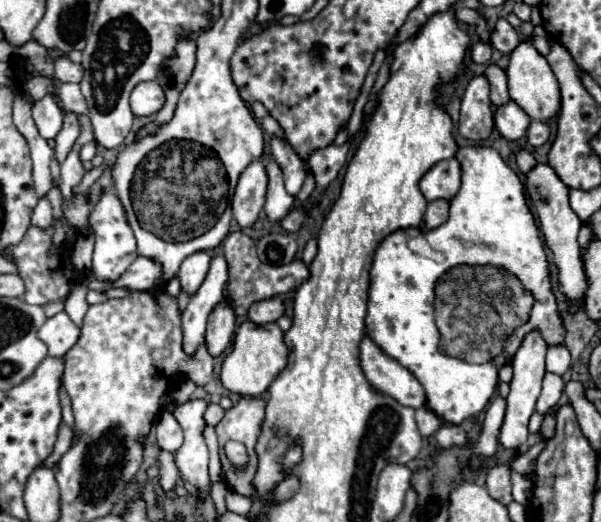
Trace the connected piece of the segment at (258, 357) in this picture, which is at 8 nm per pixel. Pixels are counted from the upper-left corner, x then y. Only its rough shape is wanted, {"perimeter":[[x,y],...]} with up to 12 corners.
{"perimeter":[[244,321],[222,383],[258,397],[288,365],[276,323]]}

